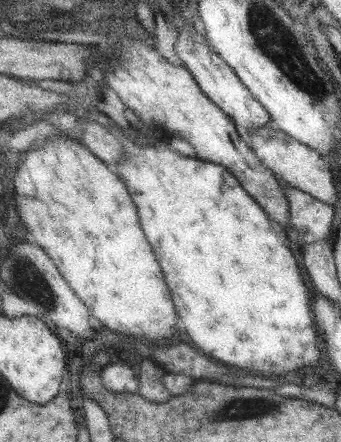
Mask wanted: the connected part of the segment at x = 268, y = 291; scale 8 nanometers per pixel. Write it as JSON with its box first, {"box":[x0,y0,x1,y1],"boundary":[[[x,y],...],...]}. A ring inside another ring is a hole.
{"box":[118,144,322,374],"boundary":[[[161,144],[148,147],[137,145],[140,150],[135,153],[130,152],[129,148],[125,148],[127,152],[125,157],[119,162],[118,174],[126,184],[129,195],[133,198],[135,206],[138,210],[141,227],[145,232],[148,242],[152,245],[154,254],[164,270],[168,288],[172,292],[172,300],[176,304],[177,315],[180,320],[186,324],[188,328],[188,336],[190,336],[195,347],[200,349],[206,355],[216,358],[227,364],[228,366],[237,366],[242,369],[252,369],[257,374],[286,374],[304,366],[318,366],[322,362],[322,348],[320,348],[319,330],[316,328],[314,317],[310,306],[310,290],[302,278],[300,266],[296,262],[296,258],[288,245],[282,244],[278,238],[277,231],[272,229],[270,217],[252,198],[247,190],[240,184],[240,181],[221,164],[200,160],[198,158],[179,155],[176,151],[172,151],[169,146]]]}

